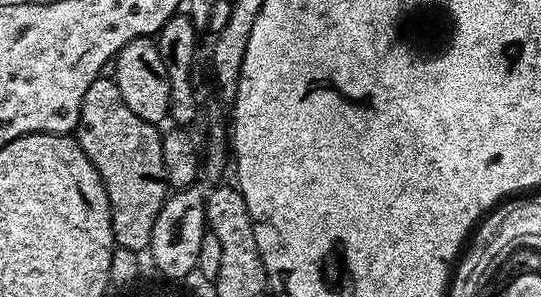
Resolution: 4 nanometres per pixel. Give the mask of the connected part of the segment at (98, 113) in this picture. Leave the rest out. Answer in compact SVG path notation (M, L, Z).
M103 74L85 90L77 139L107 191L116 245L142 253L148 247L158 212L169 195L165 162L161 162L160 129L137 118L137 114L125 106L125 98L121 98L114 79Z

